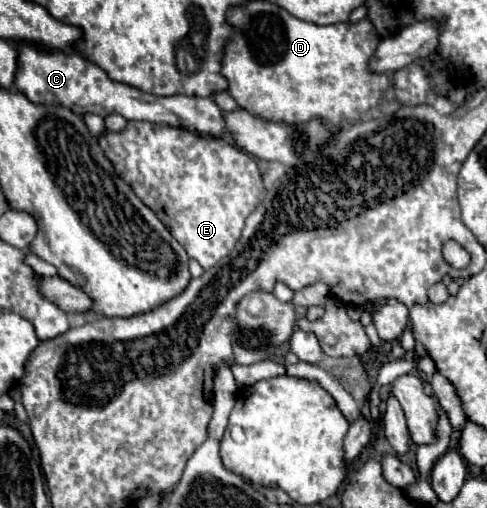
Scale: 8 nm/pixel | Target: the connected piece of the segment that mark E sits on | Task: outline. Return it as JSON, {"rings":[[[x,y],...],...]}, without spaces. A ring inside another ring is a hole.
{"rings":[[[128,122],[128,126],[120,132],[106,130],[100,134],[98,144],[114,164],[116,174],[130,184],[136,196],[152,212],[156,212],[156,216],[164,222],[164,226],[180,242],[188,256],[198,260],[204,270],[216,266],[218,260],[232,252],[240,240],[246,218],[256,210],[256,204],[260,204],[264,196],[264,184],[254,158],[220,138],[206,140],[202,136],[190,134],[188,130],[172,128],[166,124]]]}

